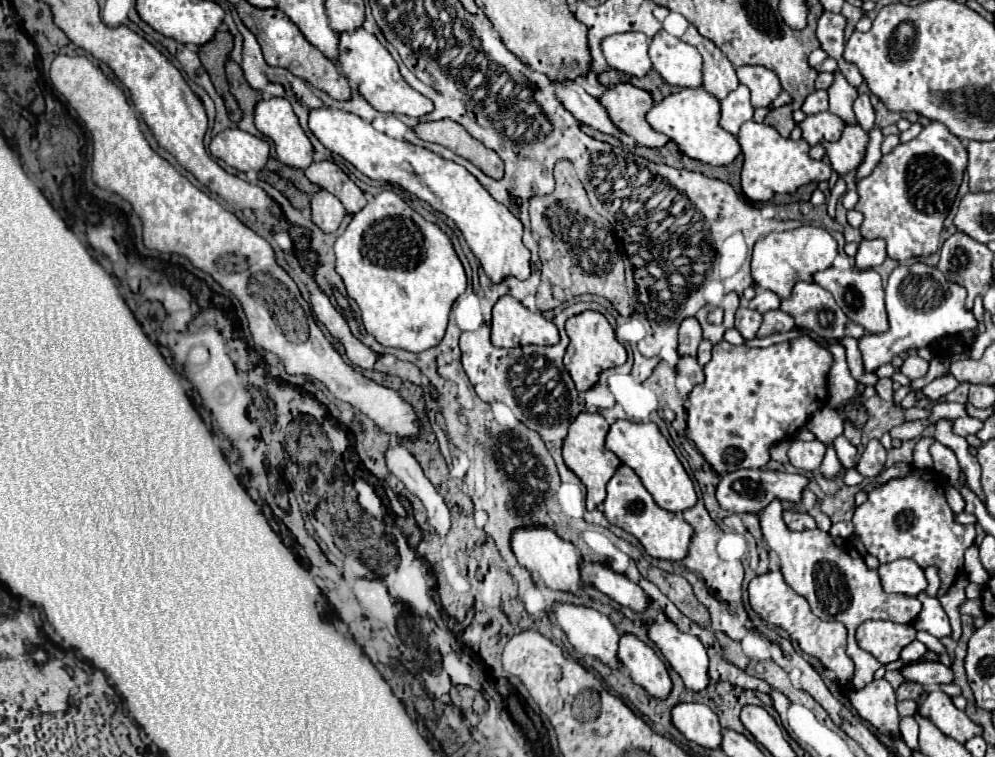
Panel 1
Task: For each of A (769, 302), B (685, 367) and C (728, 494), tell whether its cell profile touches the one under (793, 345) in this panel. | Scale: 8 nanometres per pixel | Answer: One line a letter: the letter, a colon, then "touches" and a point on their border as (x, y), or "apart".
A: apart
B: touches (704, 377)
C: touches (743, 468)

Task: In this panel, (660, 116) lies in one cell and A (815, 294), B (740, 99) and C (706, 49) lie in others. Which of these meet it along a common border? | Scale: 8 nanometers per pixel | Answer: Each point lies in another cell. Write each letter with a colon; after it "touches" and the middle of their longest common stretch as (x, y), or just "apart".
A: apart
B: touches (720, 124)
C: touches (710, 93)

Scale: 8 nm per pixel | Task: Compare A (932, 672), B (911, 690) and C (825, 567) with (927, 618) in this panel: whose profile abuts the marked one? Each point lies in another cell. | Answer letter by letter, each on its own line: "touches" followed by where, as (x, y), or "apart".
A: apart
B: apart
C: touches (919, 609)

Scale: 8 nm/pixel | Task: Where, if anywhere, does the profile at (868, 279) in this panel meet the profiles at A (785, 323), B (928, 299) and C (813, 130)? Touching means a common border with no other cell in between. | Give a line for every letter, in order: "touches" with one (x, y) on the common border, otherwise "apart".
A: apart
B: touches (887, 317)
C: apart

